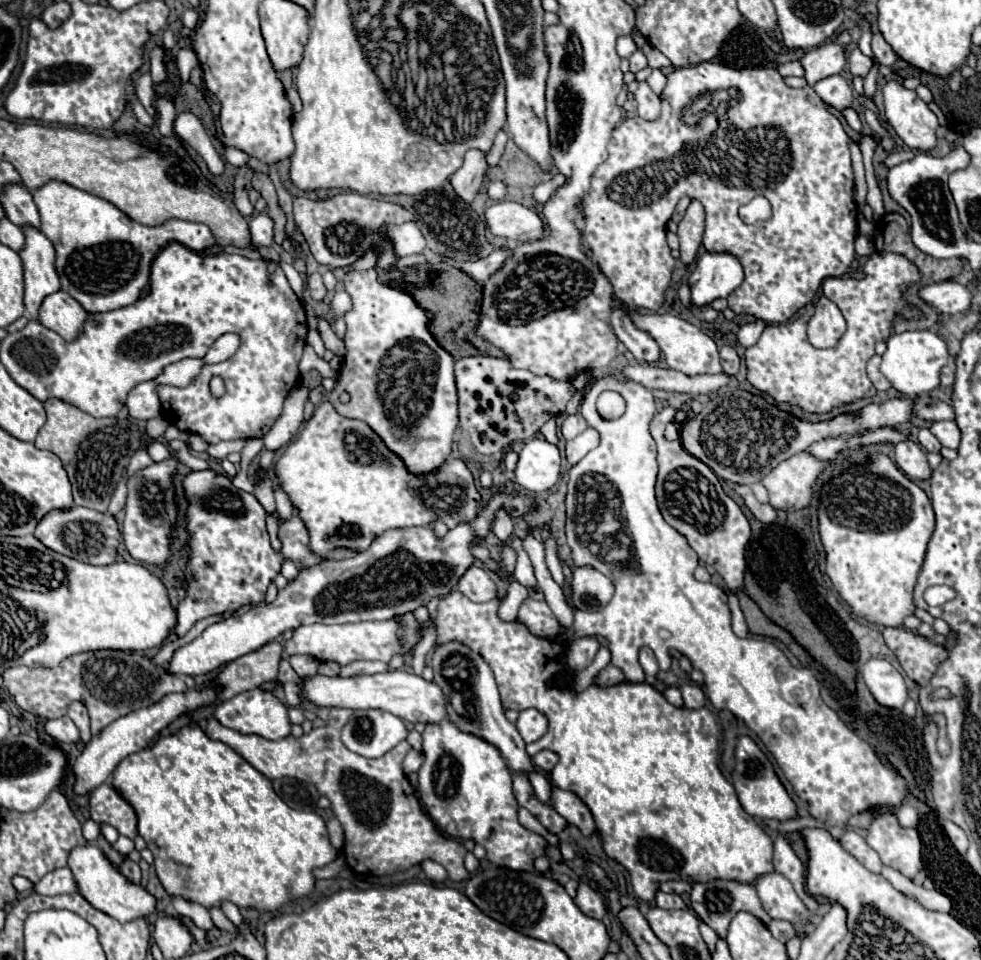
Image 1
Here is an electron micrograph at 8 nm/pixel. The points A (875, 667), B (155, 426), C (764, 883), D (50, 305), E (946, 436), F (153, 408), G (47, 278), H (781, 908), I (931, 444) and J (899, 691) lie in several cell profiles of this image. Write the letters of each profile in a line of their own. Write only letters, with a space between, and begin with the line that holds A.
A J
B
C H
D
E
F
G
I

